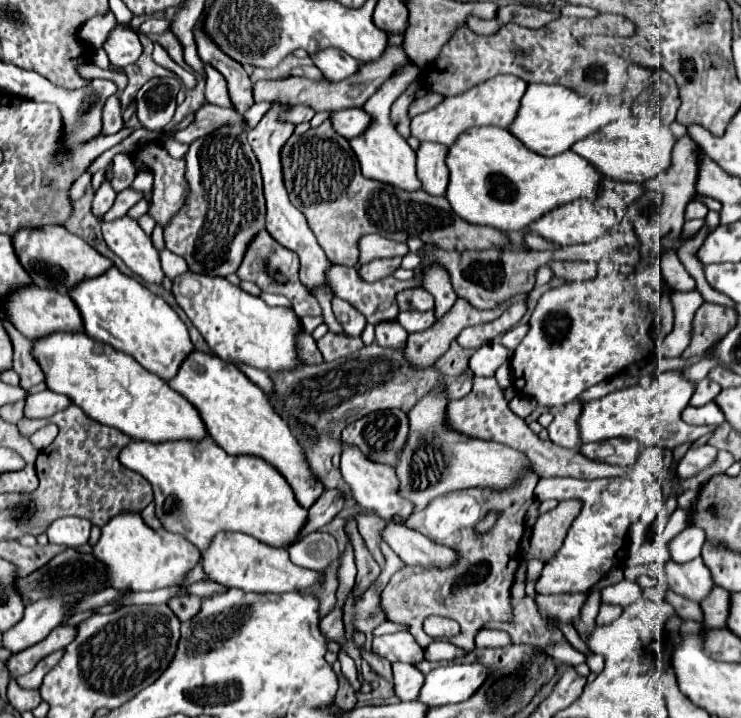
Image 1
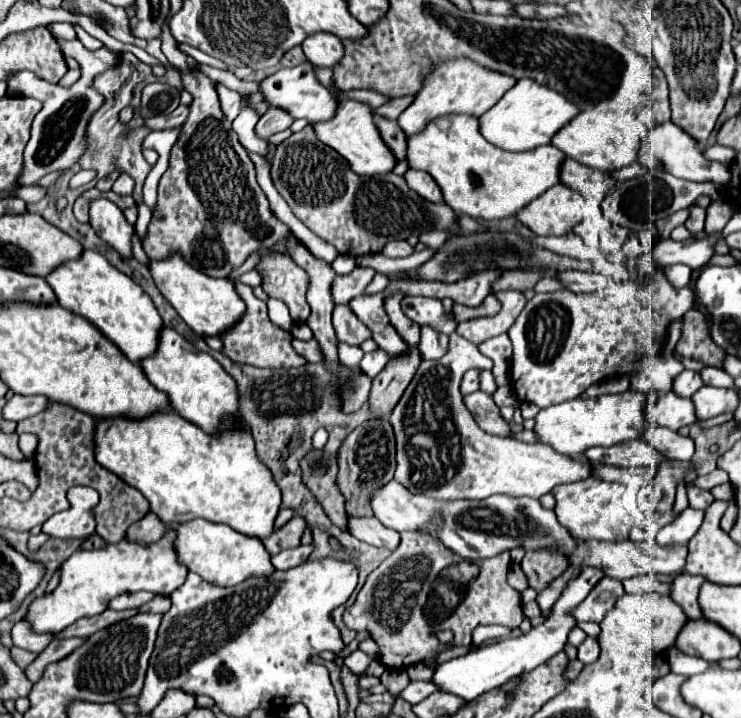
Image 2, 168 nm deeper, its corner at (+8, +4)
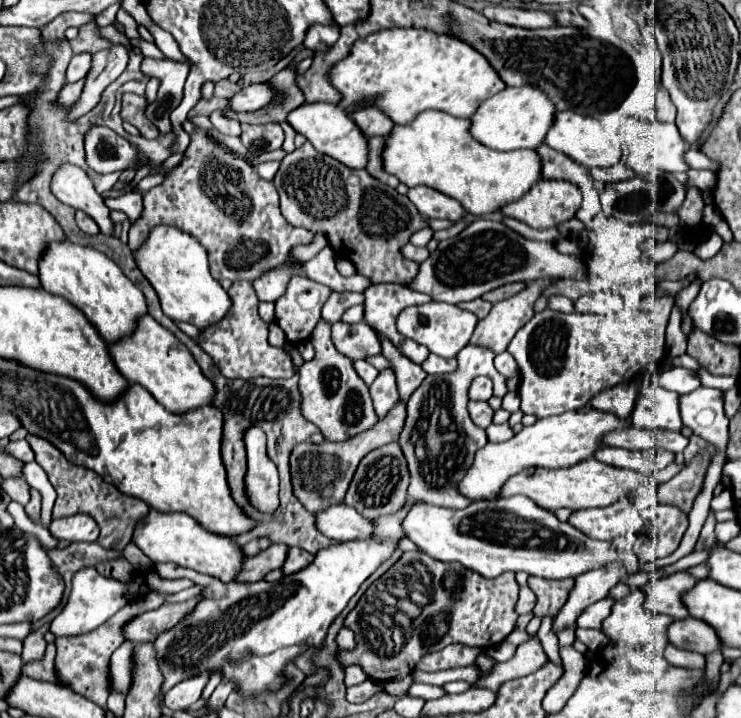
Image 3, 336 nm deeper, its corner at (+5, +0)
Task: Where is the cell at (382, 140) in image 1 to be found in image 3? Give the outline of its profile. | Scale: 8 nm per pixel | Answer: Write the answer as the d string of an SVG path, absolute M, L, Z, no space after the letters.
M315 102L315 104L303 104L301 108L297 108L295 112L291 112L287 116L287 122L299 132L303 134L317 152L323 152L335 160L339 160L341 164L353 168L353 170L365 170L367 162L369 162L369 140L367 136L359 130L359 126L351 120L351 116L347 112L343 112L341 108L333 106L333 104L325 104L325 102Z

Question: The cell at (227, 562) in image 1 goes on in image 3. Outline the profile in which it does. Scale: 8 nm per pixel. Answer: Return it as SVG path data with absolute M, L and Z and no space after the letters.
M151 510L149 516L143 518L135 528L133 540L153 560L153 564L171 562L171 564L213 576L221 582L233 582L243 570L243 562L245 562L243 548L235 540L231 540L229 536L221 536L205 530L201 524L197 524L197 520L187 516L185 512L161 514L157 510Z

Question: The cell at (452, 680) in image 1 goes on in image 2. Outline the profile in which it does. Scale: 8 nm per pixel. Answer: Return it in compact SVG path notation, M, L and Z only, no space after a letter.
M582 568L570 580L570 584L566 584L566 592L562 592L562 596L556 600L546 622L534 626L528 634L506 638L496 644L484 644L466 656L452 658L440 664L434 674L434 684L438 684L442 692L452 692L470 702L470 700L476 700L480 694L506 684L510 678L544 664L548 658L552 658L556 652L564 648L570 630L576 626L576 618L572 616L572 610L590 594L590 590L598 584L598 580L602 580L602 576L604 576L602 570L598 568Z

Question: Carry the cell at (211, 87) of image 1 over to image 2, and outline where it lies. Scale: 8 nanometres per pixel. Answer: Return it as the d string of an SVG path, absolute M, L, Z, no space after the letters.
M218 84L218 86L216 86L216 92L218 92L220 108L222 108L222 112L224 112L226 120L230 120L230 122L232 122L232 120L240 114L240 110L242 110L240 94L238 94L238 92L234 92L234 90L224 88L222 84Z

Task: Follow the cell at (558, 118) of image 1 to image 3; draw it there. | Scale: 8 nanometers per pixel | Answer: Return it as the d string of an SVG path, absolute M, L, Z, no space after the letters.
M533 86L505 88L491 100L481 104L479 112L471 118L471 134L477 142L493 150L521 150L521 148L539 148L545 142L545 136L555 120L555 104L545 92Z

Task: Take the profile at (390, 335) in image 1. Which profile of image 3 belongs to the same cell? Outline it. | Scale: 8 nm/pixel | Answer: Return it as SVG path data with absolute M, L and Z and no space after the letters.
M357 360L353 366L355 366L355 372L357 372L357 374L365 380L365 384L369 384L369 386L373 384L373 380L375 380L377 374L379 374L379 370L377 370L375 366L367 364L365 360Z

